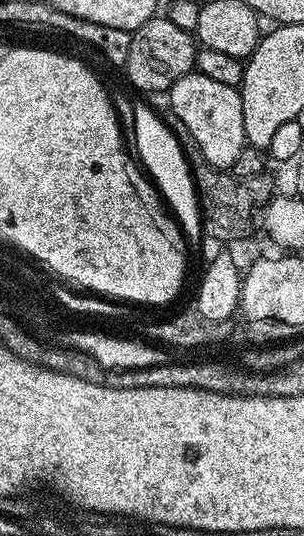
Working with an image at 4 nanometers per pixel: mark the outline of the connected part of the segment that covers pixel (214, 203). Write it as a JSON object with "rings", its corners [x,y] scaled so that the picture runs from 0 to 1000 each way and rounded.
{"rings":[[[556,168],[500,170],[477,175],[474,185],[543,233],[569,244],[625,308],[658,382],[668,440],[681,448],[691,444],[704,450],[776,450],[803,444],[829,424],[832,409],[839,414],[849,390],[865,388],[905,362],[908,353],[891,330],[882,323],[859,323],[836,330],[786,334],[740,317],[697,313],[671,297],[655,267],[635,257],[592,215],[566,205]]]}

